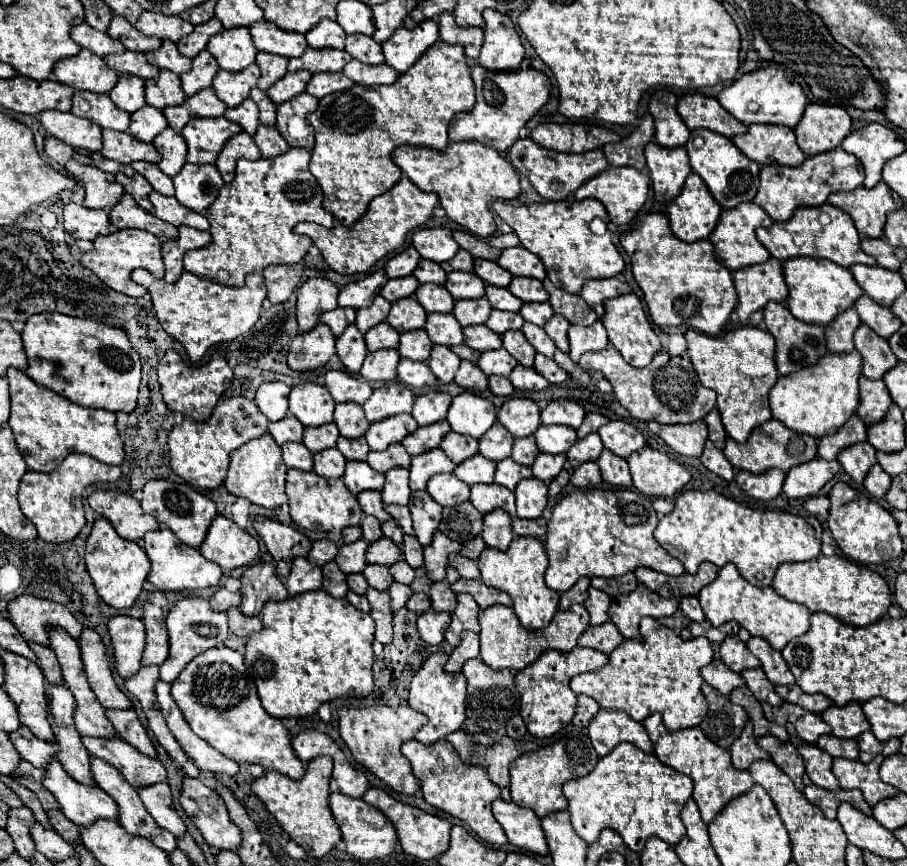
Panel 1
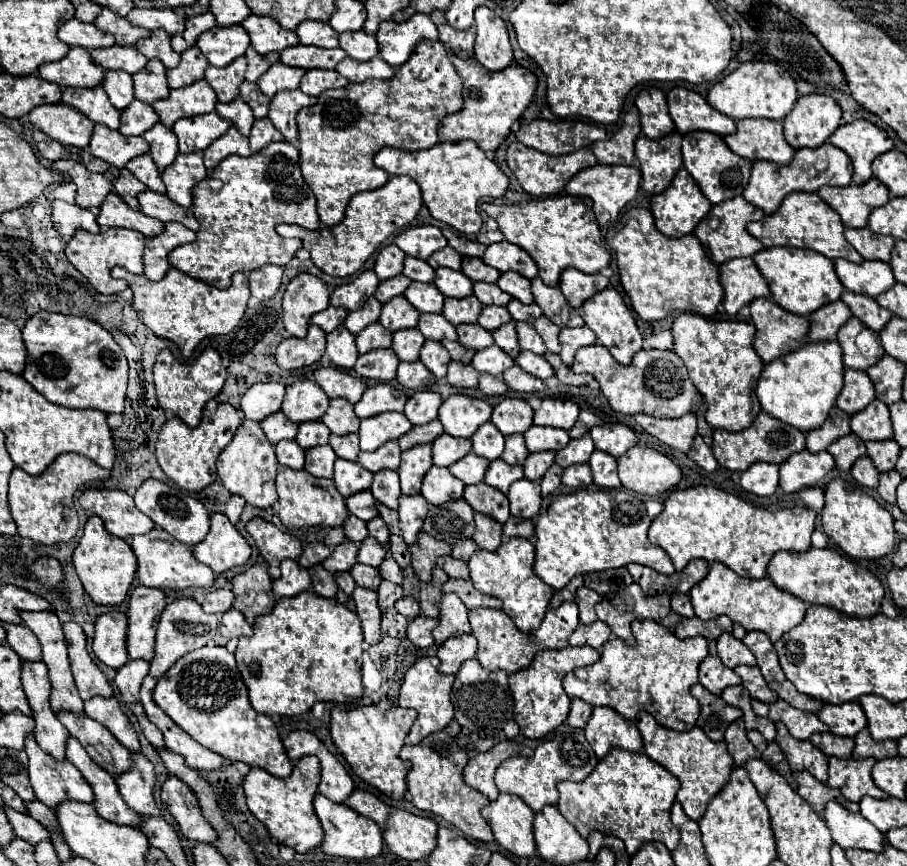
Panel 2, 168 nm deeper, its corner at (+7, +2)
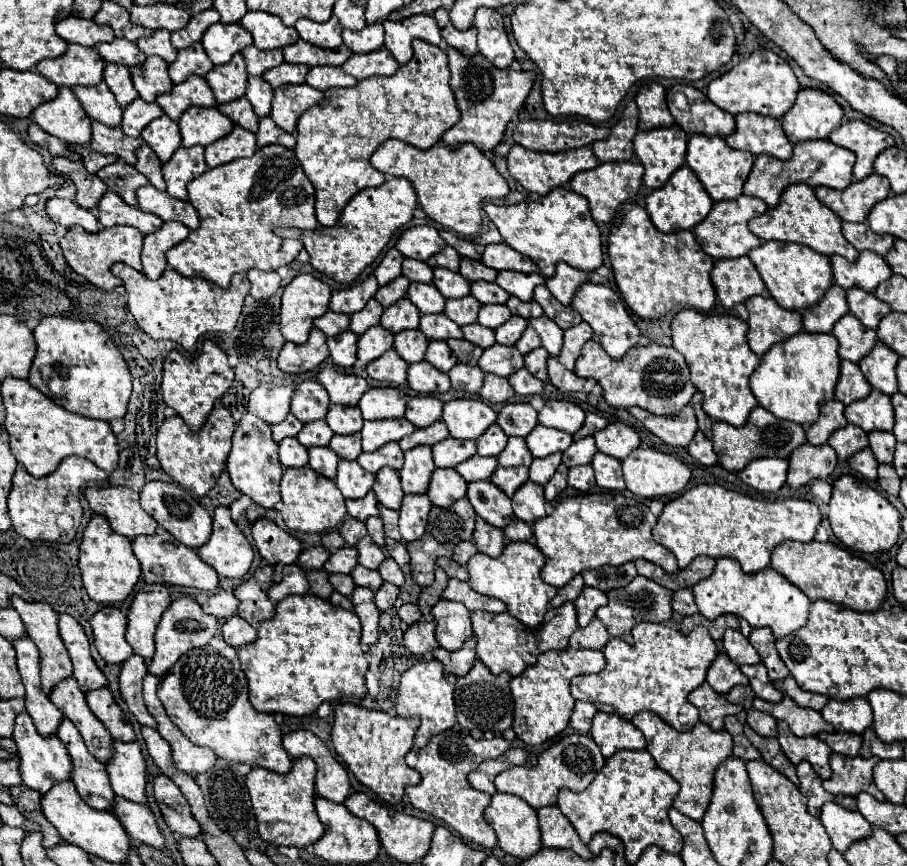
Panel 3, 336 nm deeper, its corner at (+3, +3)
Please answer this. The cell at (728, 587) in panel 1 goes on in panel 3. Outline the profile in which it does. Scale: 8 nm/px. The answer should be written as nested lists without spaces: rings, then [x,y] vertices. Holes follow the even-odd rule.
[[[718,558],[712,576],[698,582],[692,588],[692,592],[696,606],[704,618],[714,620],[720,614],[734,614],[738,618],[744,618],[752,628],[762,628],[762,626],[772,628],[776,638],[784,638],[808,622],[808,612],[810,612],[808,596],[800,588],[790,584],[774,568],[764,568],[758,574],[746,574],[742,572],[736,560]]]

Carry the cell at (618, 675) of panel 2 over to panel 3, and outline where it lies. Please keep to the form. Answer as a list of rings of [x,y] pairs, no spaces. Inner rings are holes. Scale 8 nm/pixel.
[[[650,622],[634,626],[632,636],[634,646],[628,646],[624,640],[610,638],[604,646],[606,668],[598,674],[574,676],[570,686],[572,696],[594,704],[600,712],[618,714],[626,720],[632,720],[632,716],[642,710],[650,710],[678,732],[692,730],[698,724],[698,710],[688,702],[688,694],[704,682],[706,670],[716,656],[712,636],[702,626],[684,636],[664,624]]]

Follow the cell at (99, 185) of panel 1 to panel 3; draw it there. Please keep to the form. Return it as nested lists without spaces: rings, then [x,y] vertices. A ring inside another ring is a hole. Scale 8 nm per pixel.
[[[54,158],[52,166],[60,174],[68,176],[76,184],[78,192],[76,192],[76,200],[74,202],[78,202],[86,210],[92,210],[100,202],[100,198],[104,196],[104,192],[108,190],[106,182],[100,180],[96,174],[90,174],[84,168],[82,162],[72,162],[68,158]]]

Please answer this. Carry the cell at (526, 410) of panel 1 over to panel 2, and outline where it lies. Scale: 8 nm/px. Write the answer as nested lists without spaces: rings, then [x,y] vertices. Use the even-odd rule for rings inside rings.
[[[504,399],[494,407],[490,421],[500,429],[504,437],[508,437],[514,433],[526,433],[532,427],[532,415],[534,411],[526,401]]]

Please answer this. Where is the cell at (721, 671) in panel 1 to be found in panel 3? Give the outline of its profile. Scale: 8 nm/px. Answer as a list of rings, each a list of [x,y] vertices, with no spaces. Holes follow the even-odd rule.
[[[718,654],[714,658],[714,662],[708,668],[706,682],[720,694],[726,694],[730,688],[734,688],[738,684],[748,684],[746,676],[726,654]]]

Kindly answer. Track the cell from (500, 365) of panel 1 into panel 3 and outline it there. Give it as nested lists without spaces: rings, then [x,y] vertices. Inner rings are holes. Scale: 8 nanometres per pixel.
[[[494,344],[492,348],[484,350],[484,354],[478,360],[478,366],[482,368],[482,372],[490,372],[496,376],[510,376],[512,372],[524,366],[524,358],[514,346]]]

